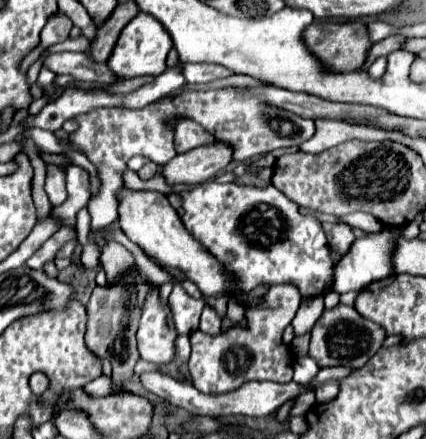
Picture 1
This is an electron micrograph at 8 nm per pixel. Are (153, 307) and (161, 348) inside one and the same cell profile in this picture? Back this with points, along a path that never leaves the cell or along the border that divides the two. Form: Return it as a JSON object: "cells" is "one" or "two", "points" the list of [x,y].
{"cells":"one","points":[[158,321],[158,343]]}

